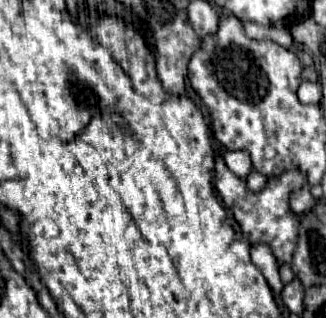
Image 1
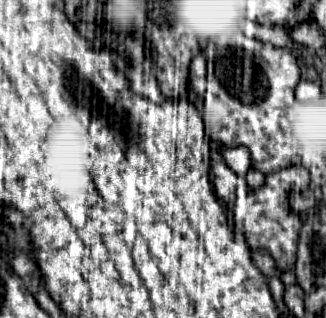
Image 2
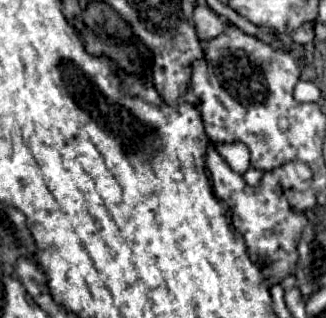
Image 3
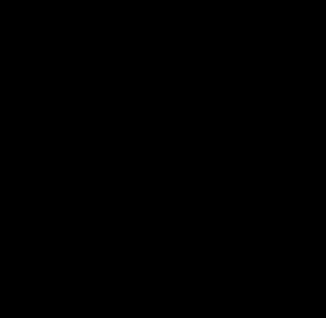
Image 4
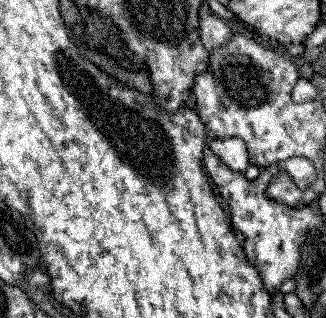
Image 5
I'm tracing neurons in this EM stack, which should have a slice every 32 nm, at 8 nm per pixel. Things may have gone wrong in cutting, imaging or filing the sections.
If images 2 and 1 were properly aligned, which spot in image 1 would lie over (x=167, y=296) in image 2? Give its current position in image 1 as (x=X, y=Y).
(x=167, y=296)

